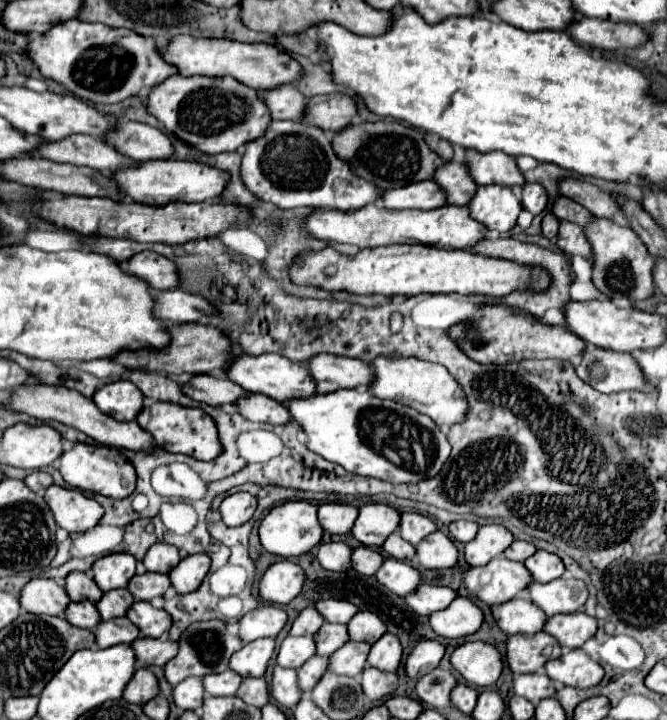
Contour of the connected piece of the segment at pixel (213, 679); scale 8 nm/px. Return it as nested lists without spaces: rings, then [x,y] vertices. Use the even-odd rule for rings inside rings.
[[[232,670],[222,674],[210,674],[204,678],[204,688],[210,696],[236,696],[238,686],[242,684],[242,676]]]

